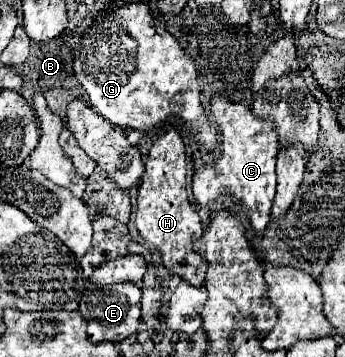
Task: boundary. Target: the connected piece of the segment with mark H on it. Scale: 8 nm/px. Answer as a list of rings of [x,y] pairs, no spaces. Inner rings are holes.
[[[169,129],[149,149],[145,161],[145,173],[137,191],[135,223],[141,237],[159,249],[161,261],[167,271],[177,273],[183,281],[187,281],[193,287],[201,287],[205,281],[207,263],[193,249],[193,239],[195,235],[203,233],[203,227],[195,205],[191,205],[187,197],[185,167],[187,163],[185,163],[183,141],[175,129]]]

